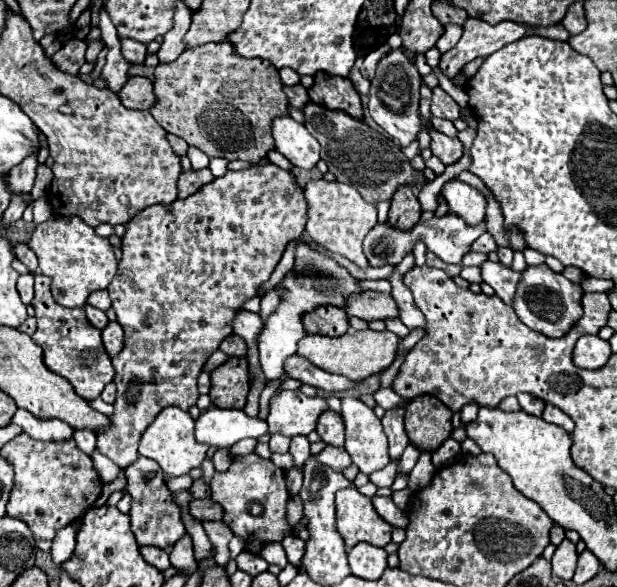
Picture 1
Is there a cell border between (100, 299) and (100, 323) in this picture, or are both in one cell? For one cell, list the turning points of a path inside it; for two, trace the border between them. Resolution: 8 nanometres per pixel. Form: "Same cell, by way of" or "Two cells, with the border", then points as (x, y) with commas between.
Two cells, with the border (86, 304), (106, 312)

